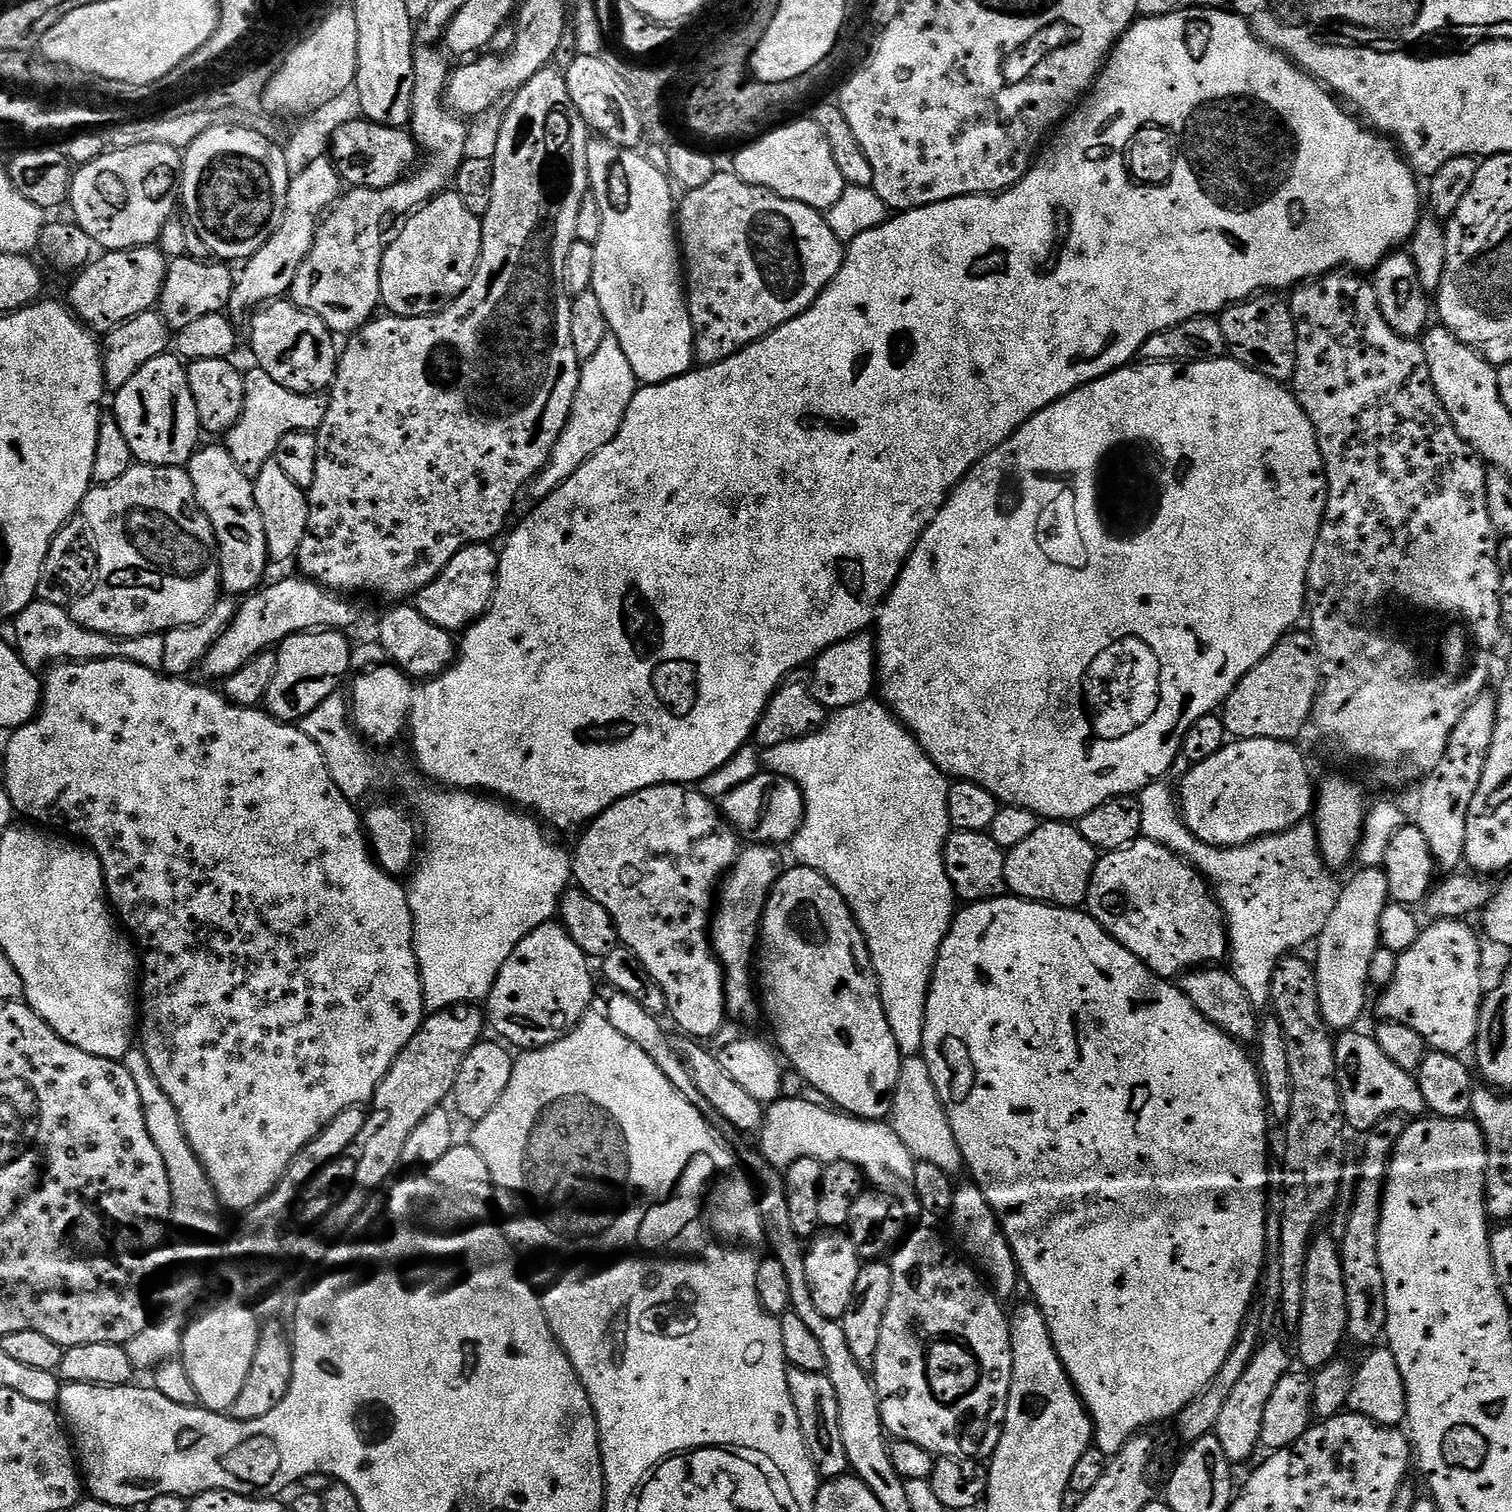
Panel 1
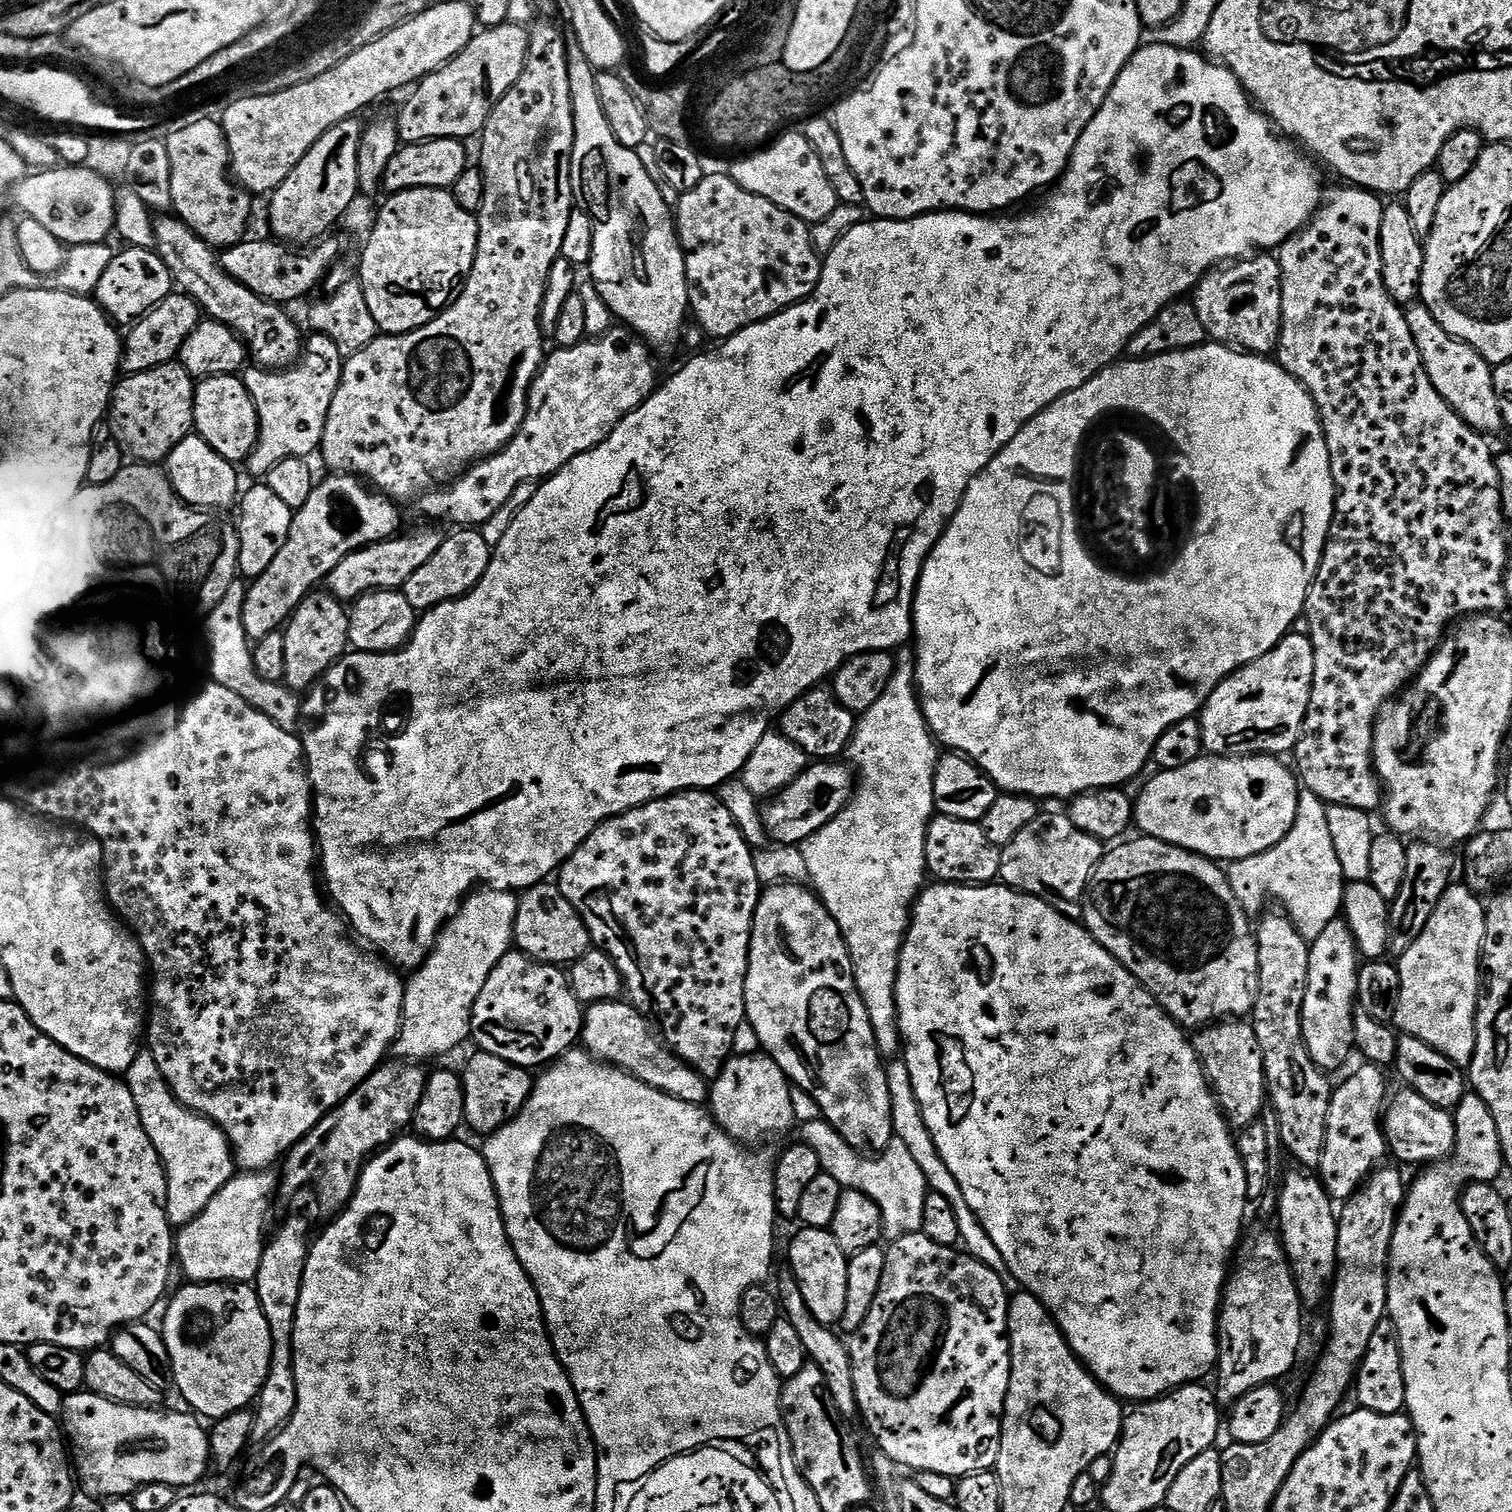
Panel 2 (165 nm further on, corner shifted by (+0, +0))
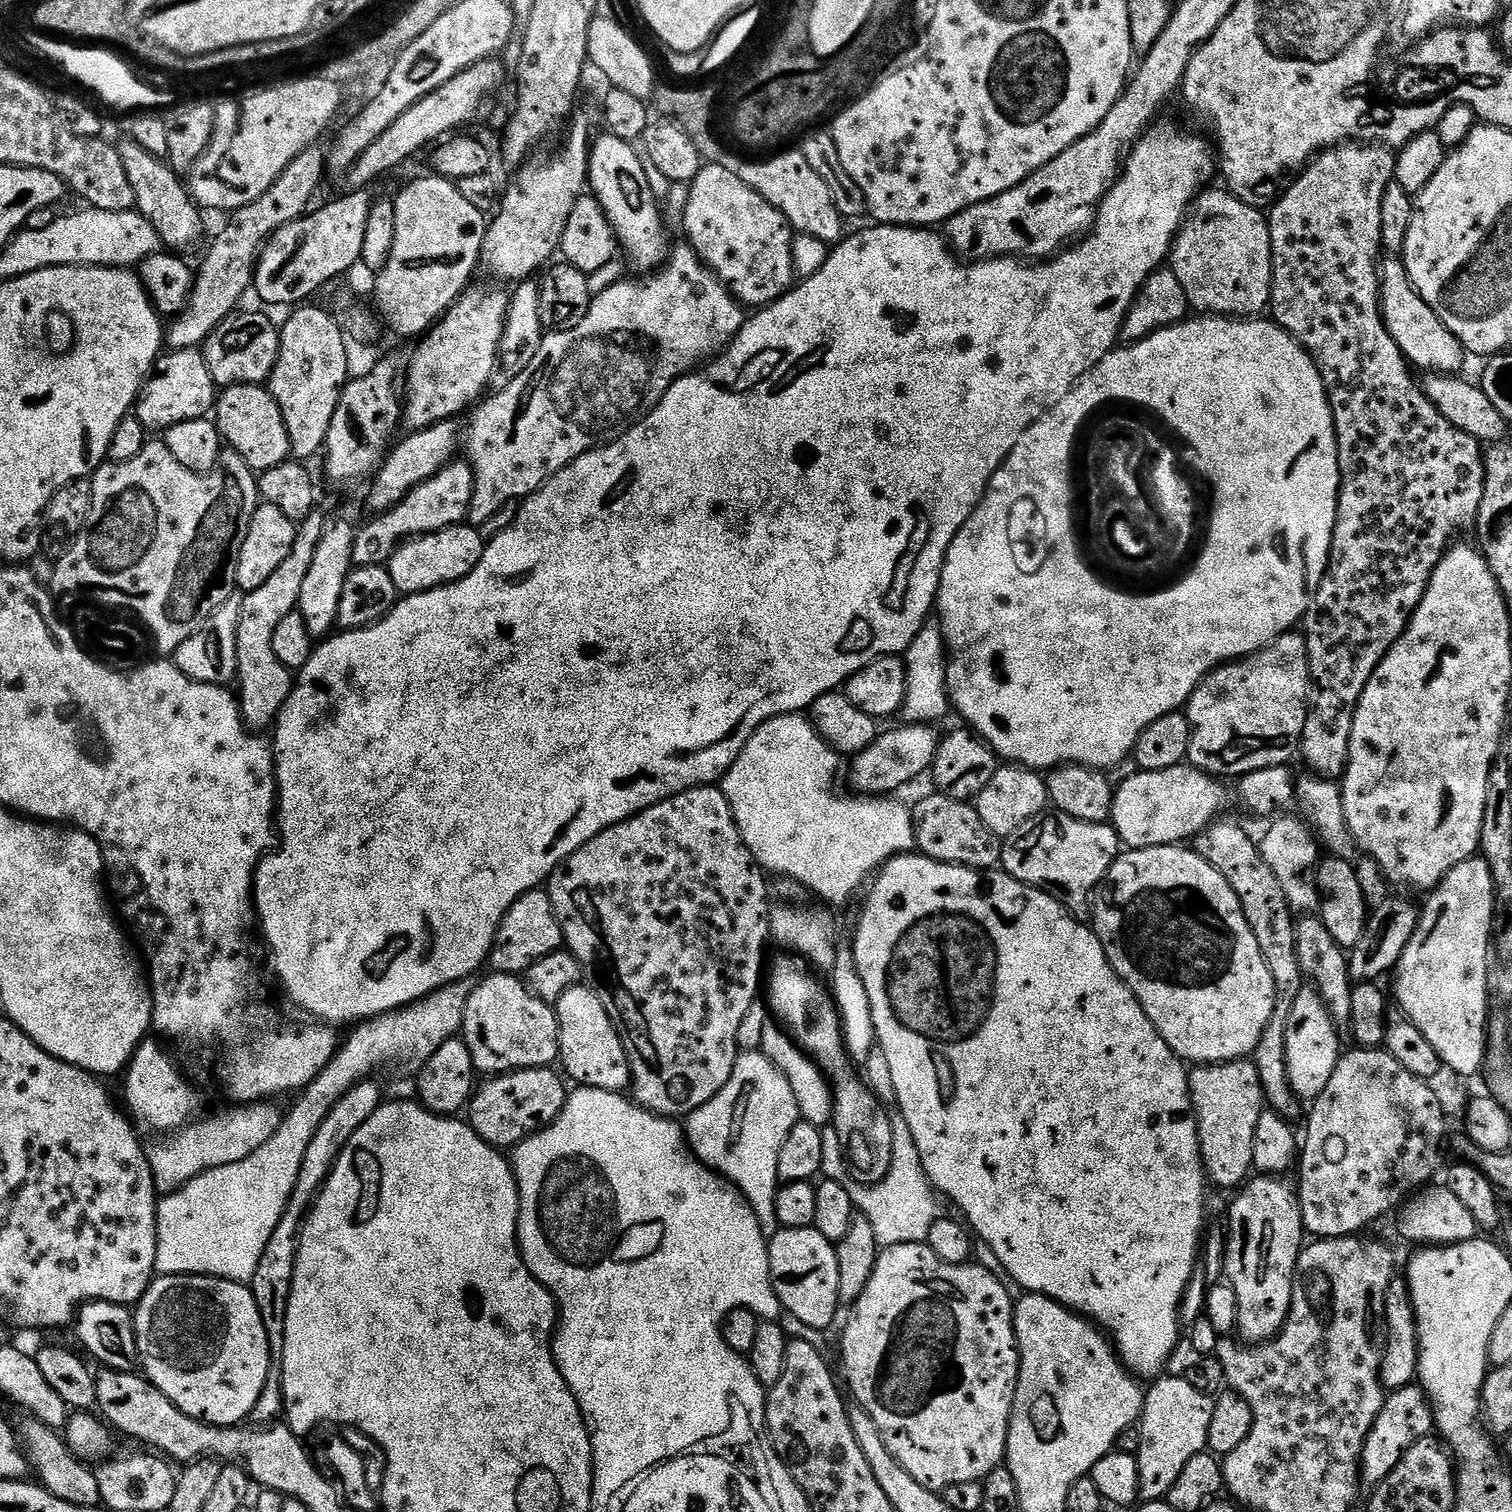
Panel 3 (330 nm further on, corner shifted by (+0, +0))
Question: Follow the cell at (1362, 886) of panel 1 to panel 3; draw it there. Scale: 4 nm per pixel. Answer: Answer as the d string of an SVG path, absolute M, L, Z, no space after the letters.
M1305 986L1298 994L1298 1002L1294 1002L1294 1010L1290 1012L1286 1026L1286 1070L1290 1078L1290 1086L1296 1099L1311 1102L1326 1090L1334 1074L1334 1066L1338 1066L1342 1055L1342 1037L1336 1031L1336 1023L1326 1010L1322 998L1315 988Z

